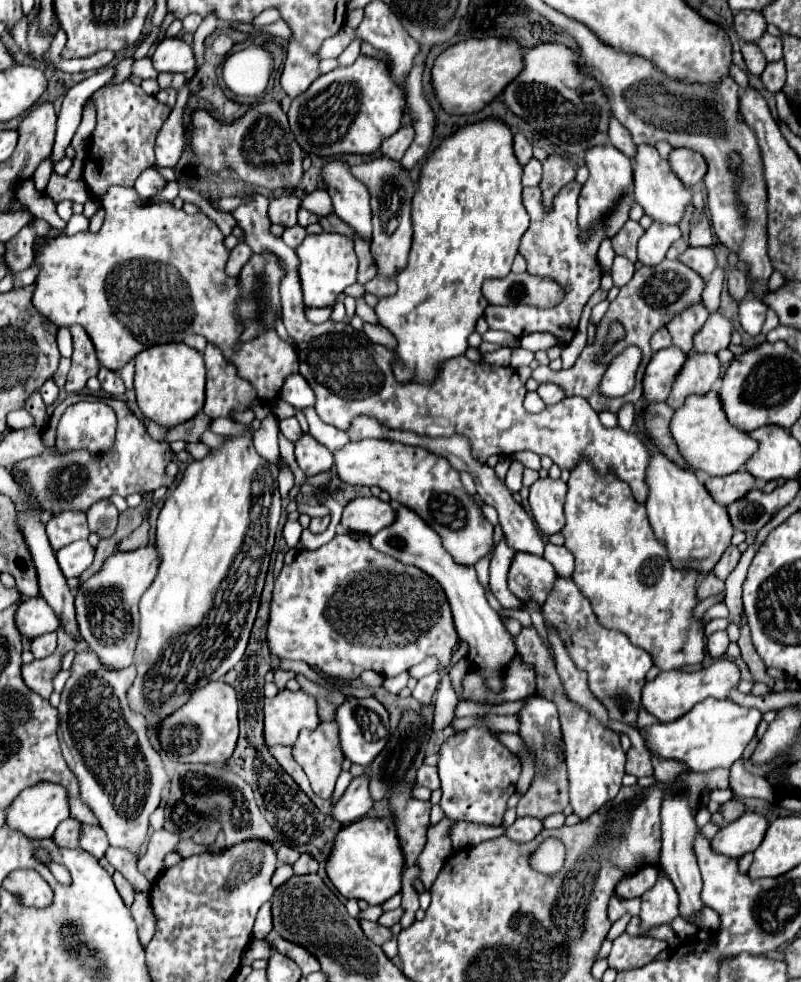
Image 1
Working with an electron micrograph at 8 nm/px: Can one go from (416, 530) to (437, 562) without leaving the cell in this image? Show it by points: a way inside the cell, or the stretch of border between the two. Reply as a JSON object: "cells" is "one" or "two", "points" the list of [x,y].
{"cells":"one","points":[[427,546]]}

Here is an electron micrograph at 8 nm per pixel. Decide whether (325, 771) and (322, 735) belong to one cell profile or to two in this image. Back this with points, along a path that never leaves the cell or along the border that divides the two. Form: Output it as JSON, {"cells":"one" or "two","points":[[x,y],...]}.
{"cells":"one","points":[[328,753]]}

